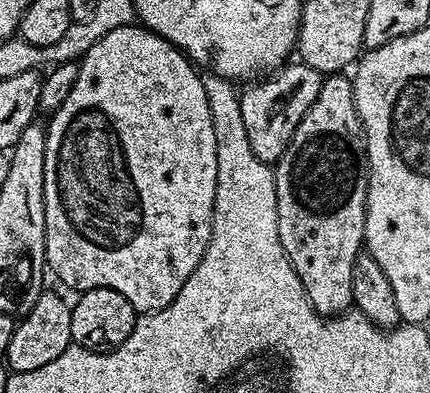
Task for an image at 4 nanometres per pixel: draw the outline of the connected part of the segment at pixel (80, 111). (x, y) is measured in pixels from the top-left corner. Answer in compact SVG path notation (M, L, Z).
M132 24L130 26L122 26L121 28L113 28L113 32L109 32L109 36L101 36L101 40L97 40L93 44L93 48L89 48L89 52L85 52L79 62L79 71L77 72L77 80L73 84L73 88L69 92L69 96L65 96L65 104L61 104L61 108L50 115L49 125L47 126L47 143L45 144L45 252L47 260L46 269L51 270L74 292L82 292L84 290L92 290L93 288L113 288L113 292L121 292L121 296L125 296L125 300L129 300L129 304L133 304L133 308L139 314L149 314L152 310L160 310L168 306L177 296L177 292L181 292L181 284L185 284L185 280L189 280L189 276L193 272L193 268L197 268L197 264L203 259L205 248L211 242L211 215L215 213L215 193L217 192L217 136L213 132L213 116L209 108L209 100L205 96L205 88L200 71L196 69L190 58L179 49L178 46L169 44L161 36L157 36L151 30L142 24Z

